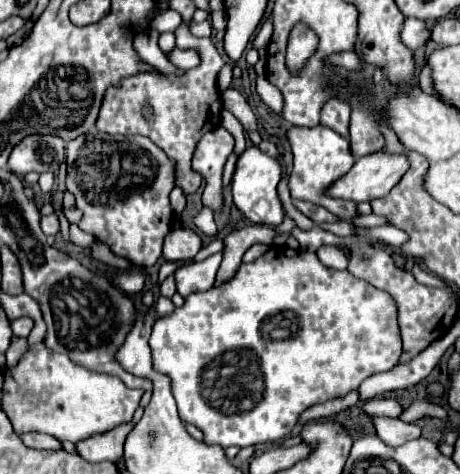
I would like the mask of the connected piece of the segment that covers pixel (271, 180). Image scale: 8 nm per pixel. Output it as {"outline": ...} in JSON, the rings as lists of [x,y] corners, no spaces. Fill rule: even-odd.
{"outline":[[[255,145],[245,149],[239,155],[235,175],[233,175],[233,201],[235,207],[253,223],[265,223],[265,225],[281,225],[285,219],[285,209],[281,205],[277,185],[281,181],[281,165],[277,159],[261,153]]]}

